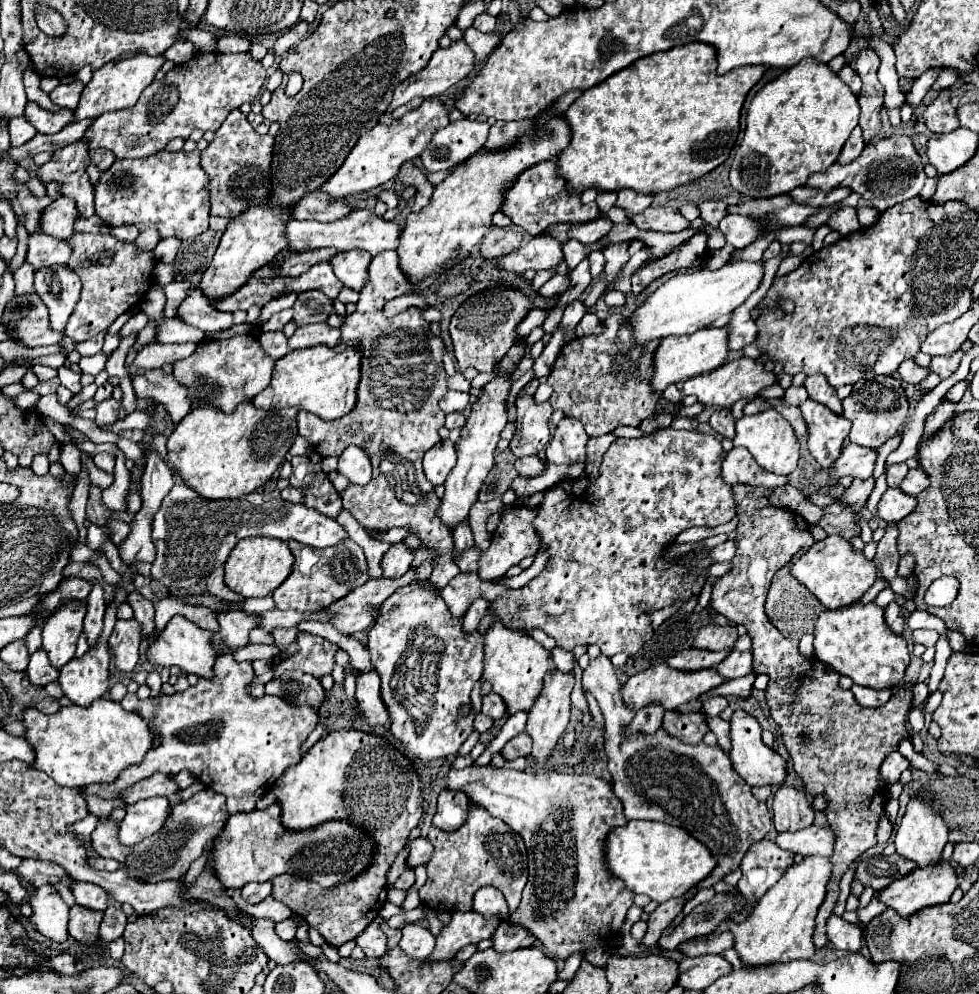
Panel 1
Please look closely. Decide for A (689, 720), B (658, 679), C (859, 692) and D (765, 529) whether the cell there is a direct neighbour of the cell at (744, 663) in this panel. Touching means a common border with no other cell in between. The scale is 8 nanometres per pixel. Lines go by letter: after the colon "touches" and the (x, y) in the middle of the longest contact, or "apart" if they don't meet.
A: apart
B: touches (720, 673)
C: apart
D: touches (752, 660)

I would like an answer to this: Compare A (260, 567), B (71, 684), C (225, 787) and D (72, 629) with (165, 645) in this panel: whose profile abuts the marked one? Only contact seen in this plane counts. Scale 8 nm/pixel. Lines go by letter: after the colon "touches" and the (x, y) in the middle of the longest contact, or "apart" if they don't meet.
A: apart
B: apart
C: touches (213, 672)
D: apart

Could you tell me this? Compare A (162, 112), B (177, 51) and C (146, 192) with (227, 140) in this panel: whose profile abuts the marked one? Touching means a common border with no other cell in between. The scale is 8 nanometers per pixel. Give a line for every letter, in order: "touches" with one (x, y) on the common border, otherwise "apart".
A: touches (226, 118)
B: apart
C: touches (209, 182)

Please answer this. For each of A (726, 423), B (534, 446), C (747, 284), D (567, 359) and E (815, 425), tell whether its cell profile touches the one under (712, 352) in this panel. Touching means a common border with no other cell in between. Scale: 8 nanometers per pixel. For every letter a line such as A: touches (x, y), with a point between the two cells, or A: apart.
A: apart
B: apart
C: touches (683, 334)
D: touches (653, 369)
E: apart

